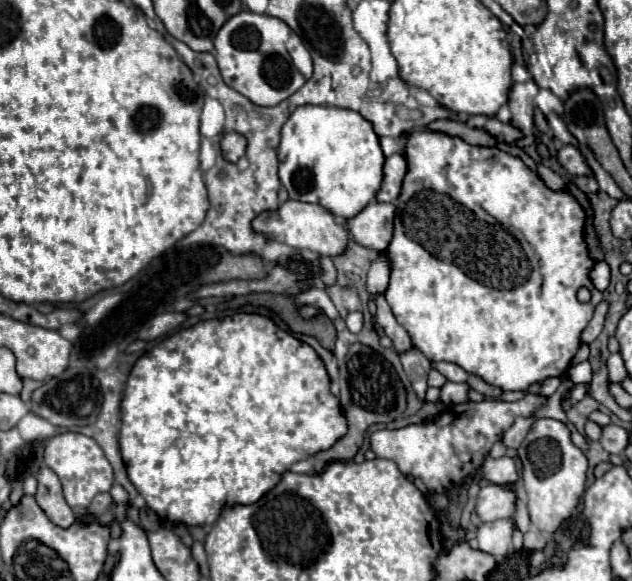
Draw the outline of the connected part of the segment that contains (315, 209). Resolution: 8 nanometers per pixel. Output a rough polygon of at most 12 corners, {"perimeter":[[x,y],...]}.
{"perimeter":[[286,201],[252,221],[304,253],[342,255],[346,223],[322,205]]}

